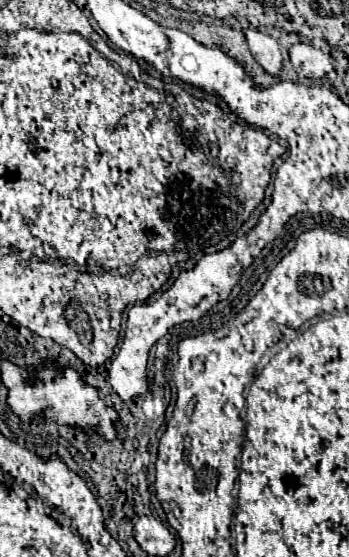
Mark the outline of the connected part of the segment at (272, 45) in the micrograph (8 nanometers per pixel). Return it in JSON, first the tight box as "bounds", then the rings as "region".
{"bounds":[246,30,282,76],"region":[[[246,30],[246,40],[250,46],[250,52],[254,56],[254,60],[272,76],[278,76],[282,72],[282,54],[278,48],[278,42],[268,36],[262,34],[258,30]]]}

